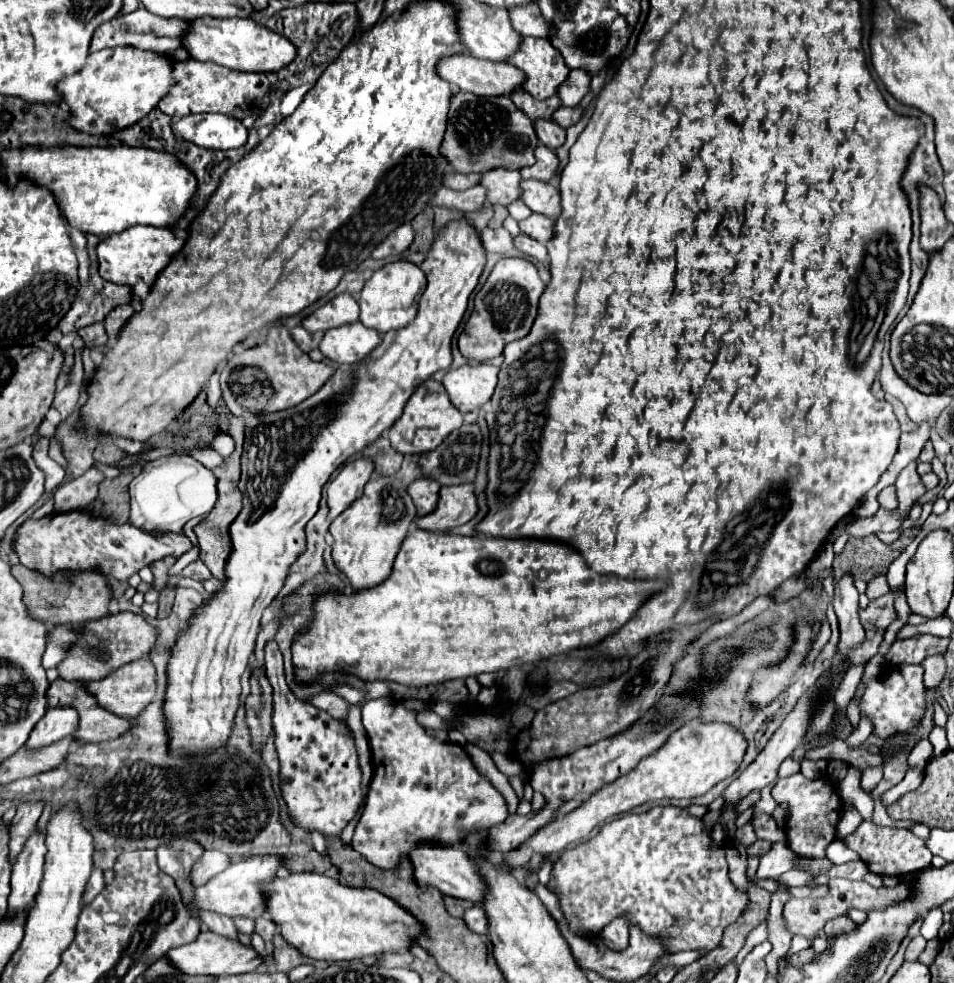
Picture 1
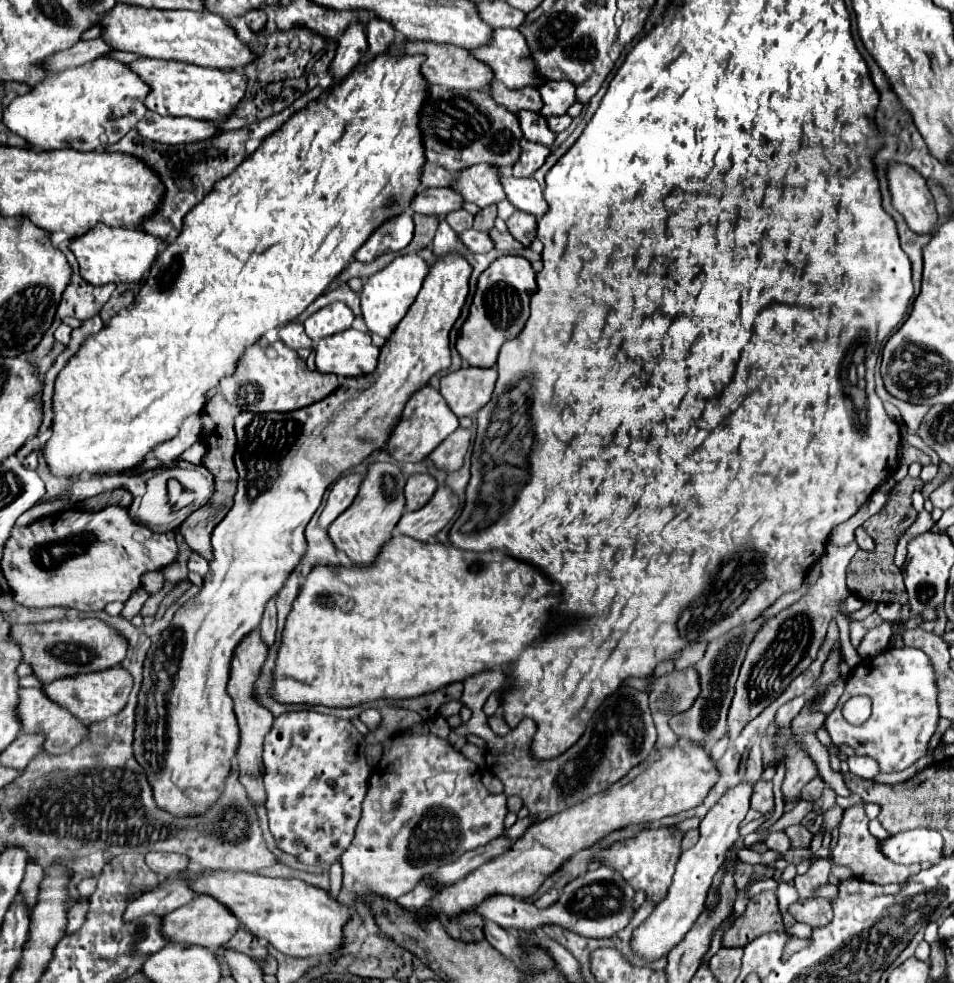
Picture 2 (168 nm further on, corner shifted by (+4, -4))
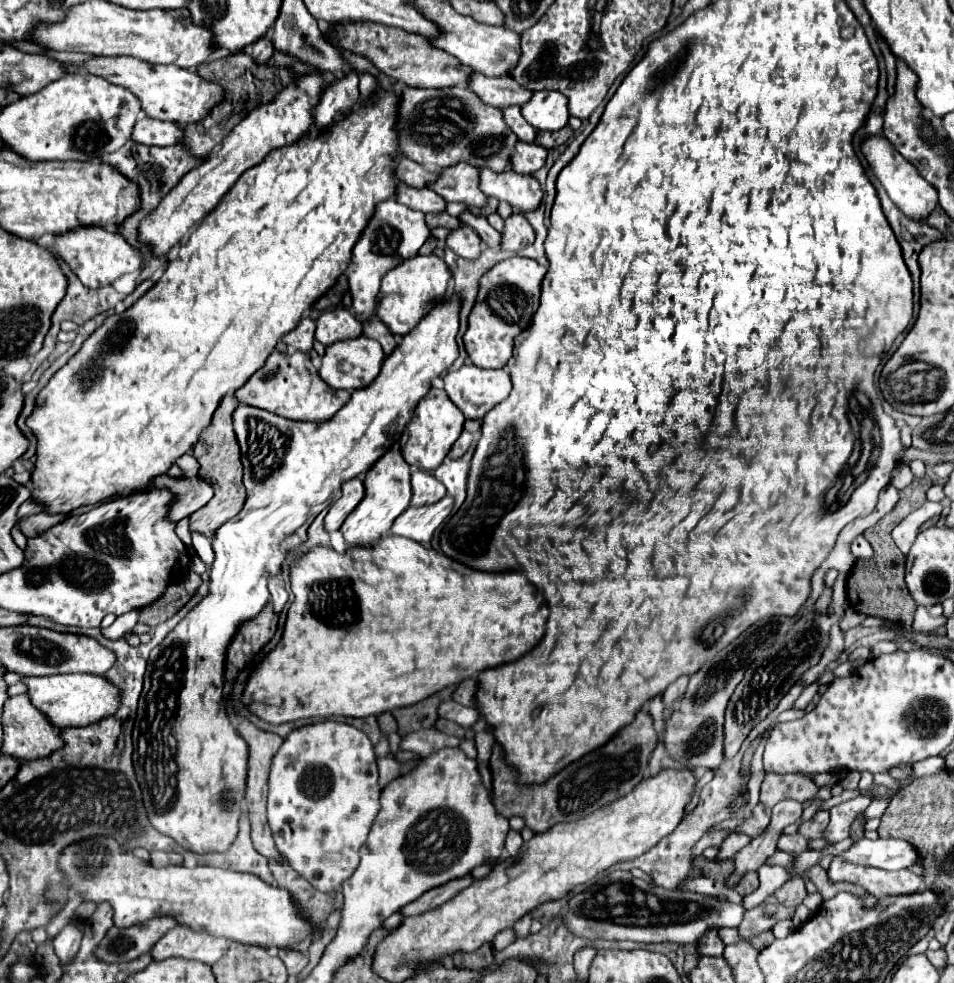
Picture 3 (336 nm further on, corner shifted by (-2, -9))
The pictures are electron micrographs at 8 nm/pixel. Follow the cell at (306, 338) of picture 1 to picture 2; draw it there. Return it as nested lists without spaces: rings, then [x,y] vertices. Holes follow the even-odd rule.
[[[289,323],[289,325],[281,327],[281,329],[279,329],[279,339],[281,339],[287,347],[291,347],[291,349],[295,349],[295,351],[301,349],[301,347],[311,347],[311,345],[313,345],[313,341],[305,335],[301,323]]]

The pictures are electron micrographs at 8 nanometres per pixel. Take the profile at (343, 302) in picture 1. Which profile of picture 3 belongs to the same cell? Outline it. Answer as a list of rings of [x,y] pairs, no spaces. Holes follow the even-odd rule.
[[[337,308],[337,310],[323,312],[317,318],[315,338],[323,346],[331,346],[333,342],[339,342],[339,340],[357,338],[361,334],[363,334],[363,324],[355,318],[353,312],[349,312],[345,308]]]

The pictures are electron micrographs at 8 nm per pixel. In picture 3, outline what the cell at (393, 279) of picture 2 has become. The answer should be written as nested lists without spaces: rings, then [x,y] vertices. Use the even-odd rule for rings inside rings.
[[[435,254],[429,256],[413,256],[409,260],[403,260],[397,268],[389,270],[381,280],[381,292],[377,302],[377,318],[387,324],[387,328],[395,336],[403,336],[409,330],[413,330],[419,320],[447,294],[447,282],[451,278],[449,266],[437,258]]]

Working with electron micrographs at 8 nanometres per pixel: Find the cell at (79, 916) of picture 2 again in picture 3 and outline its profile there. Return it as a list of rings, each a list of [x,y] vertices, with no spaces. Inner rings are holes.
[[[73,920],[53,940],[53,950],[55,950],[61,966],[73,962],[73,958],[77,956],[77,952],[81,948],[81,938],[83,938],[83,924]]]

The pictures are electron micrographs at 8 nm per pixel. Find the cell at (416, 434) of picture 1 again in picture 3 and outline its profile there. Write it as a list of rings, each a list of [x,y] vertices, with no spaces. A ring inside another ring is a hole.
[[[431,388],[427,392],[427,396],[417,404],[413,418],[405,426],[405,432],[399,440],[405,462],[419,468],[419,470],[433,472],[443,462],[443,458],[449,454],[453,442],[463,432],[463,422],[465,422],[463,412],[451,402],[451,398],[443,390]]]

